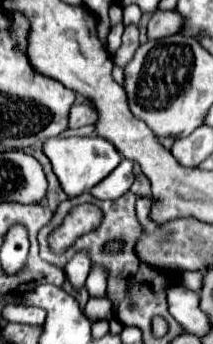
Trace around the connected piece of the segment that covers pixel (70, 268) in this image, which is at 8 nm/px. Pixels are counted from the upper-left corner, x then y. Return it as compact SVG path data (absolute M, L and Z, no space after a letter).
M84 249L84 251L78 251L70 261L68 265L64 267L66 275L68 275L68 281L74 285L74 287L84 287L86 283L86 277L90 273L90 267L92 265L92 259L90 259L90 251Z

